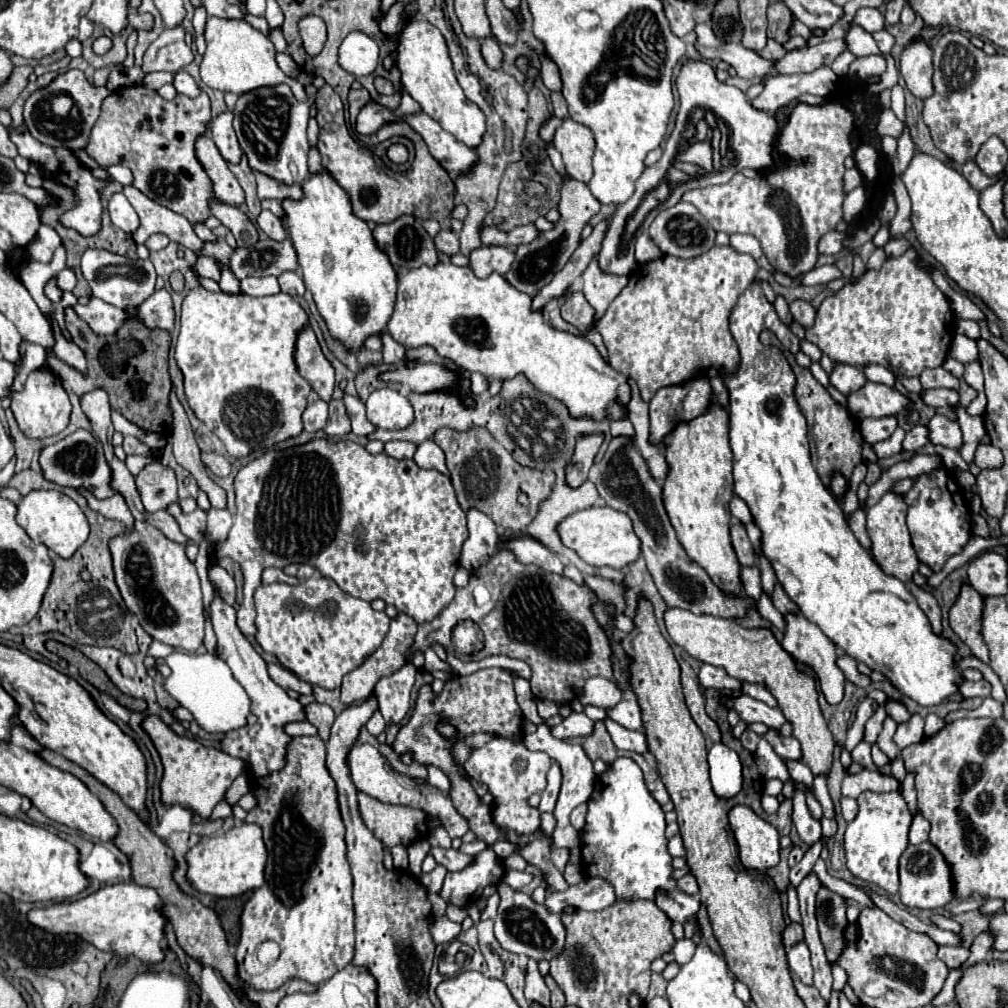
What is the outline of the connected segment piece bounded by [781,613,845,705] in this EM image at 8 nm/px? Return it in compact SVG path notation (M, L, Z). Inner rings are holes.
M787 613L785 615L785 621L787 621L787 627L785 627L785 639L783 639L783 647L799 661L799 663L807 663L815 669L817 677L819 677L819 683L821 683L821 691L825 693L825 699L831 703L831 705L837 705L841 699L843 699L843 681L845 681L845 675L841 673L841 669L837 667L837 655L835 655L835 645L833 641L829 641L825 637L825 633L811 621L807 621L801 613Z

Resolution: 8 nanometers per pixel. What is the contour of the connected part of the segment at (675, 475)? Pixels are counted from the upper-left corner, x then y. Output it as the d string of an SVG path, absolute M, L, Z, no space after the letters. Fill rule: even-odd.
M713 399L711 413L703 413L703 417L695 417L695 421L687 421L687 425L675 425L675 429L671 429L671 437L667 437L669 445L665 449L669 473L663 483L663 503L687 555L709 573L719 589L725 593L739 593L739 561L729 539L733 453L729 447L727 423L727 409Z

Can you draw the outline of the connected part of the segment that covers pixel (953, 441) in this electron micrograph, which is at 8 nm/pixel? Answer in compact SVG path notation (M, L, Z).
M935 415L929 423L929 439L931 443L943 445L943 447L951 447L951 449L961 449L963 447L963 433L957 421L943 417L943 415Z

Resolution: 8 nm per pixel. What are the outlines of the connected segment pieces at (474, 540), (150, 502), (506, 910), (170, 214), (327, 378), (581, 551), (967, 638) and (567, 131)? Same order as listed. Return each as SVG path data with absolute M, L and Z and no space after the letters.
M479 509L467 511L467 525L469 537L463 543L461 551L461 565L469 571L475 571L483 563L491 559L497 547L497 525Z
M153 461L135 479L141 493L145 511L165 509L169 503L177 501L177 481L169 467Z
M505 881L497 885L497 893L501 897L501 903L495 917L495 937L505 951L527 955L535 961L551 961L553 957L559 957L559 953L563 953L567 931L563 929L559 913L551 913L545 905L539 905L529 895L511 889Z
M125 185L123 187L123 195L129 199L129 203L133 205L133 209L139 215L139 229L133 233L133 239L137 243L145 243L149 235L153 233L163 233L167 235L171 241L191 249L191 251L199 251L203 247L203 241L195 235L193 225L179 213L151 201L149 197L145 197L139 189Z
M303 329L299 333L295 363L299 367L301 377L305 377L311 383L311 387L317 391L317 395L329 403L335 389L335 369L323 355L313 329Z
M591 507L579 513L573 513L557 525L557 533L565 547L573 549L585 563L593 567L609 565L615 569L623 569L631 561L635 561L641 553L639 537L633 533L631 519L625 513L615 511L611 507Z
M965 583L961 585L955 605L949 609L949 625L977 659L989 663L989 651L981 637L981 611L983 597L971 585Z
M563 119L559 129L555 131L553 145L563 155L567 173L577 181L587 183L593 175L591 157L595 151L595 139L591 129L587 129L577 121Z

